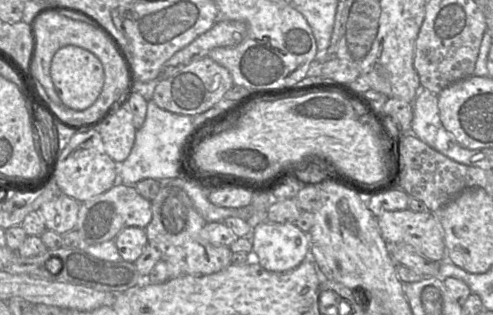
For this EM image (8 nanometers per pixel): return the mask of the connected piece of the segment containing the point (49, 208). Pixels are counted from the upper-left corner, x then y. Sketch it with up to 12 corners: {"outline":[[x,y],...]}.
{"outline":[[64,194],[38,212],[47,230],[76,228],[81,203]]}

